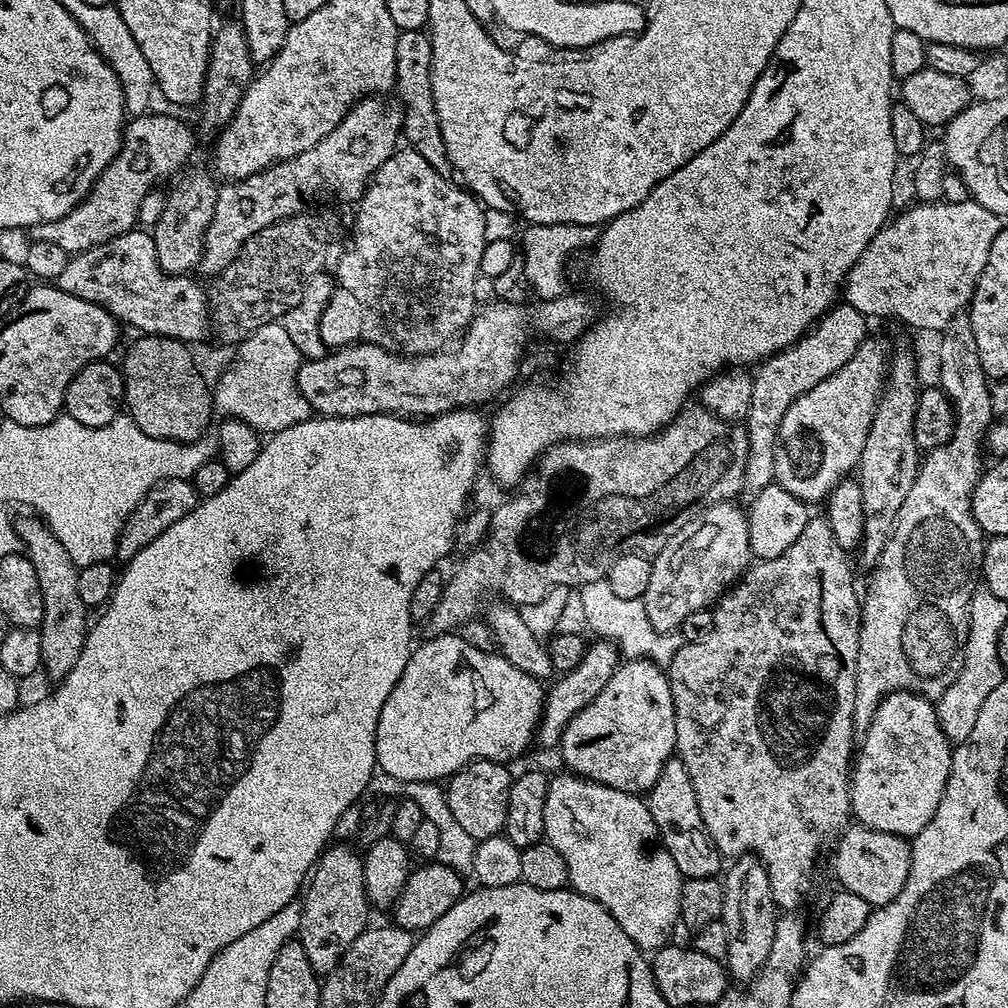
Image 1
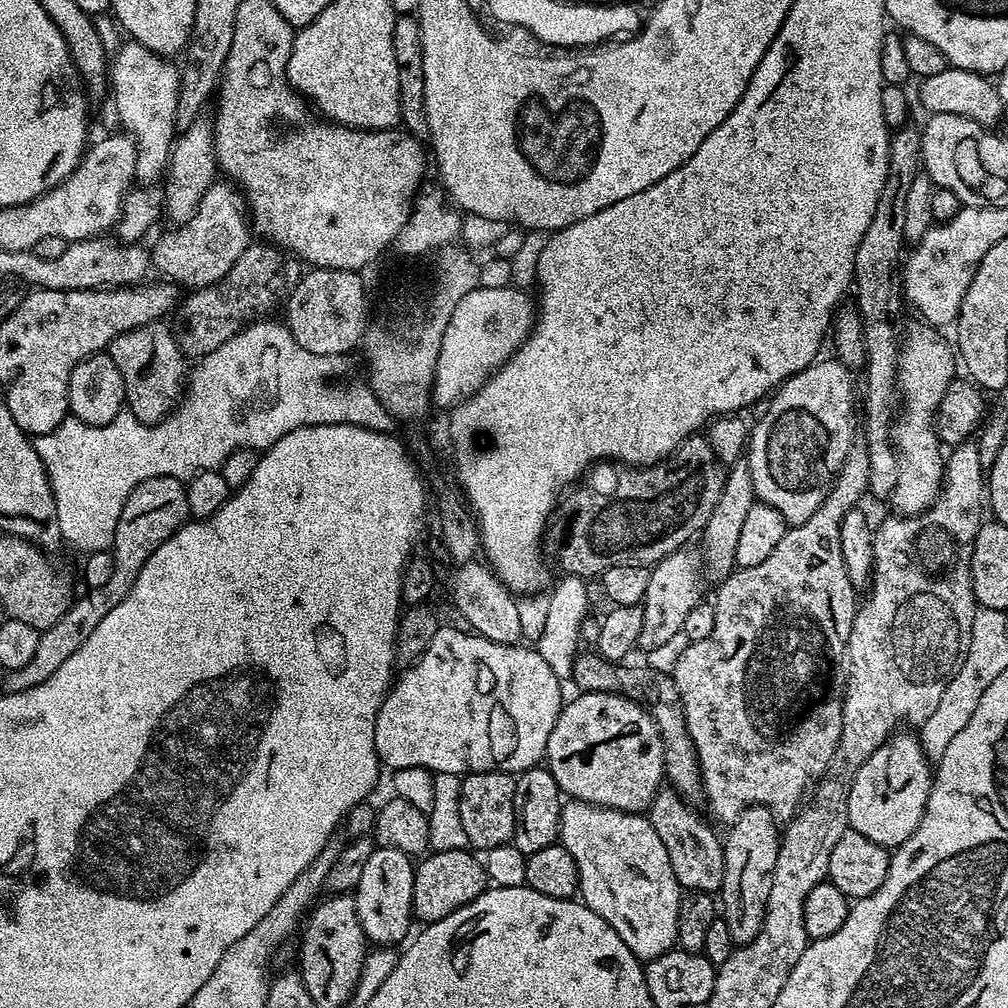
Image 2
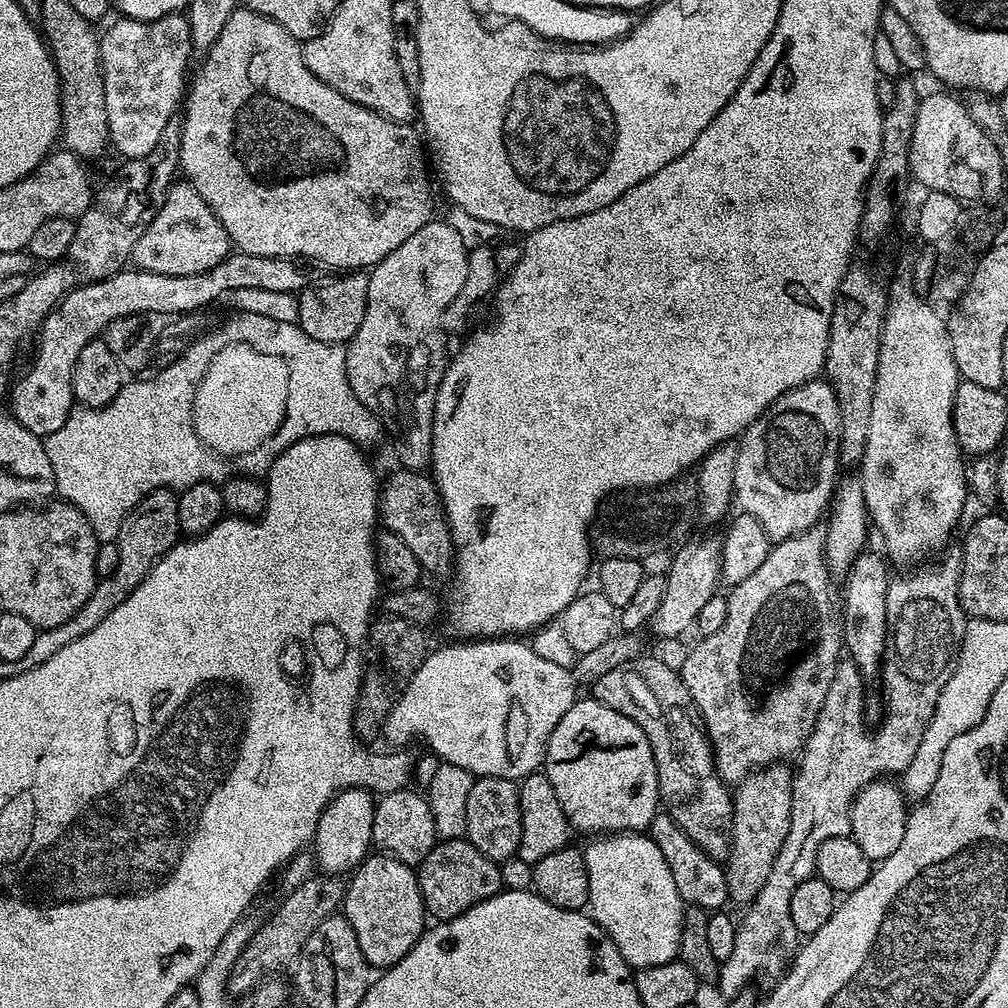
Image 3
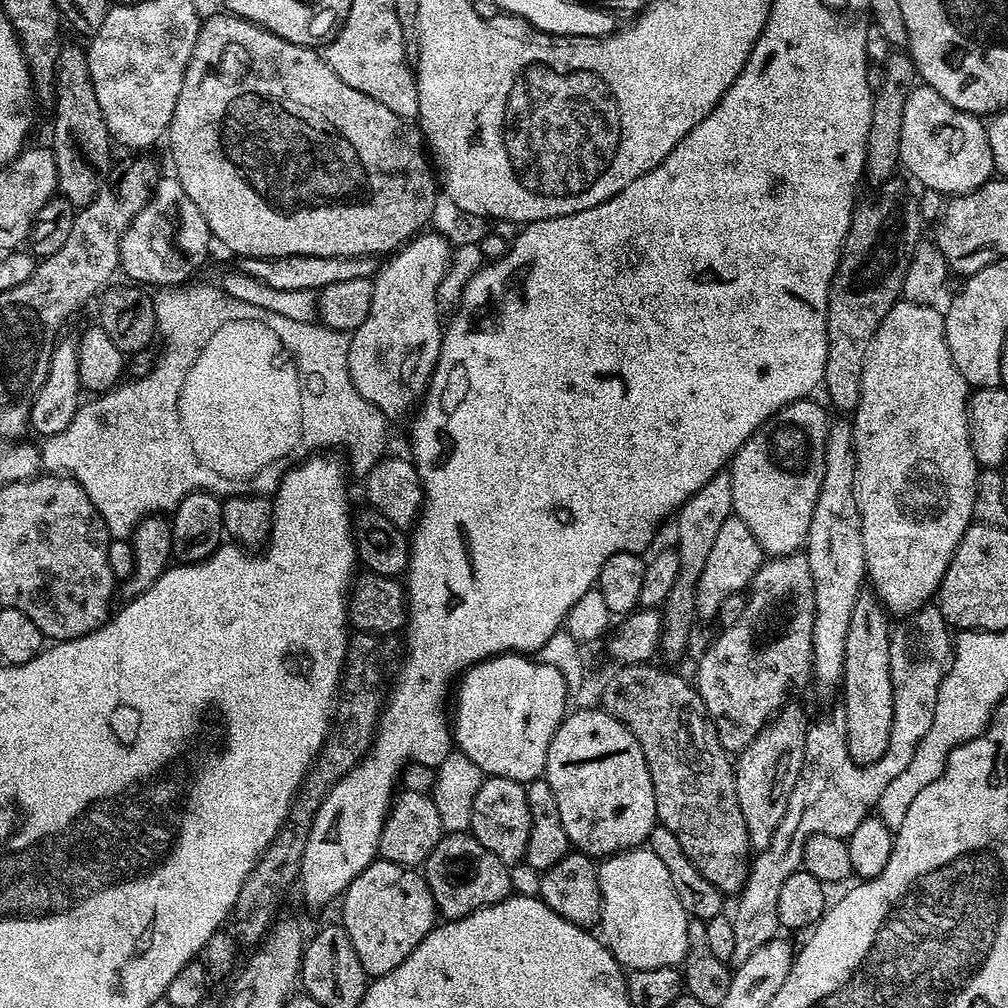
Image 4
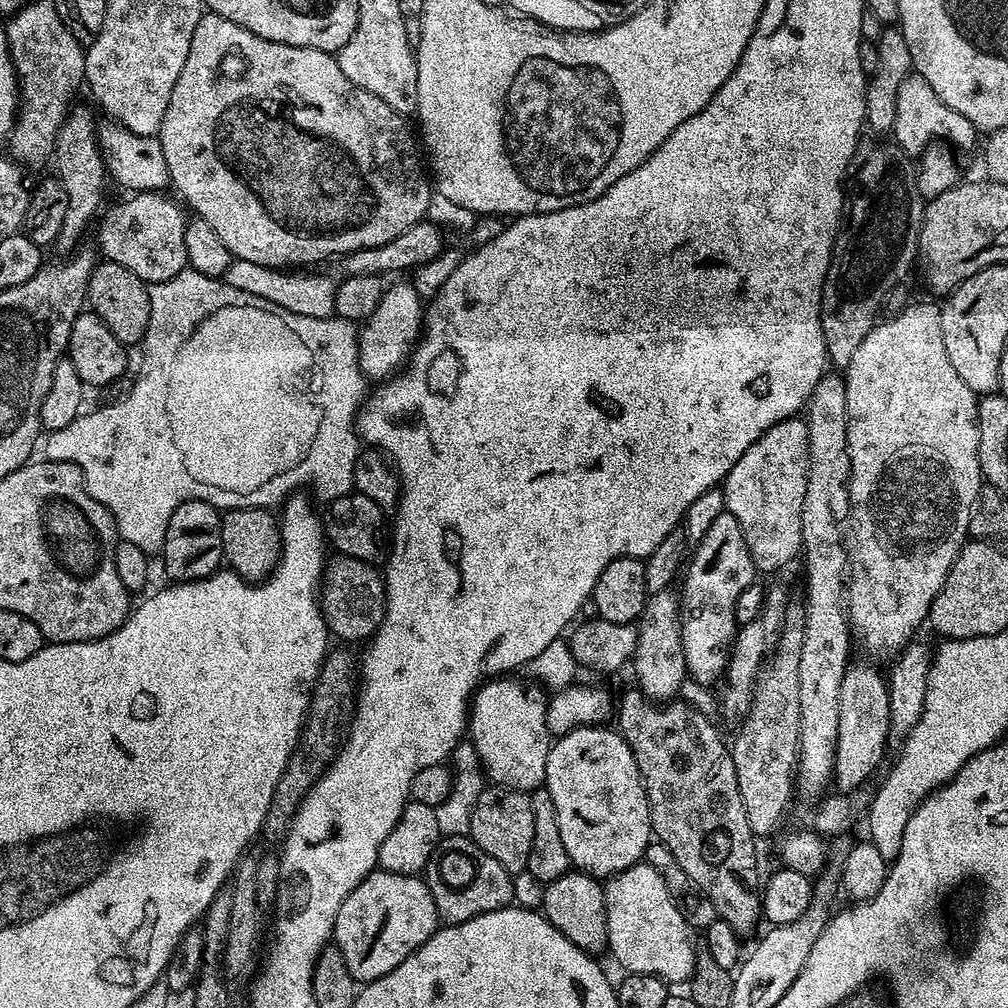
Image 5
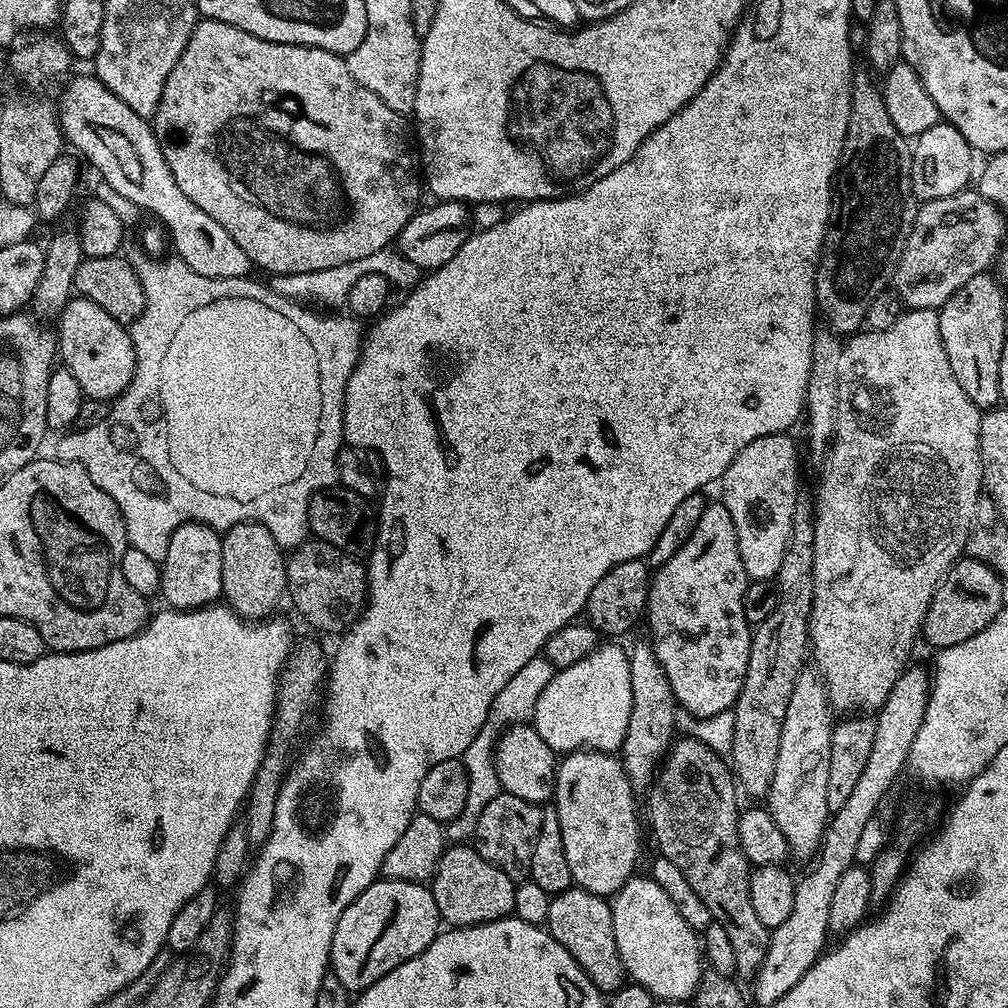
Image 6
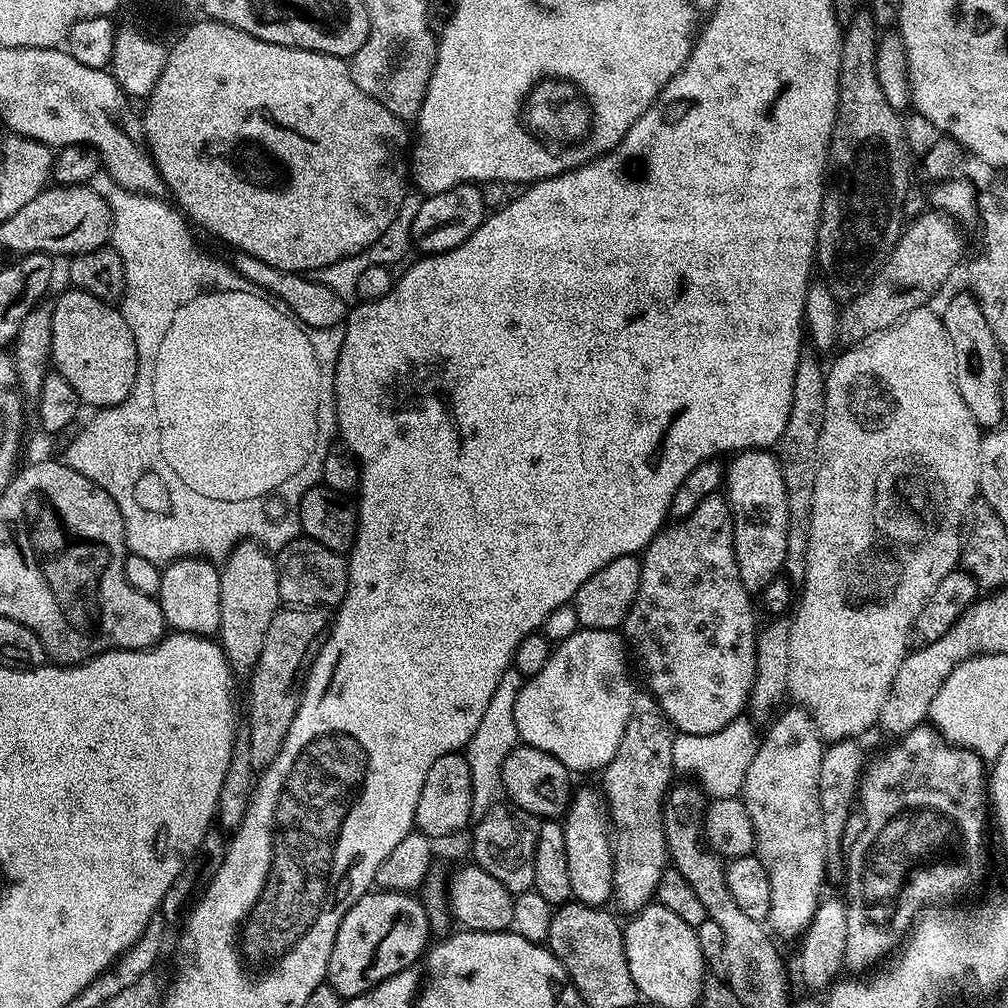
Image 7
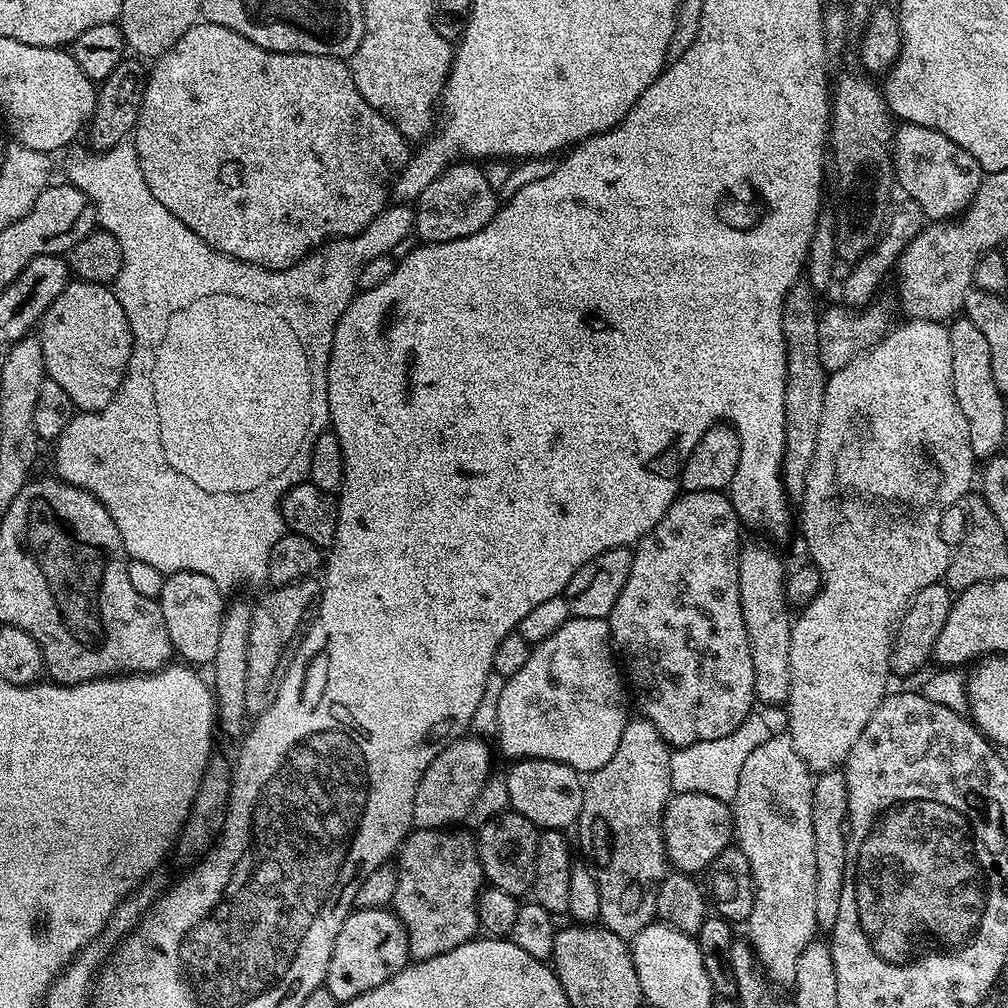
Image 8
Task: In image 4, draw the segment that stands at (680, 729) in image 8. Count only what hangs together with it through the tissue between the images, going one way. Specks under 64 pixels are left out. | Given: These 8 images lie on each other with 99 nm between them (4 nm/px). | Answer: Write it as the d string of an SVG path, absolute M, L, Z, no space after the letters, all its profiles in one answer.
M732 515L718 530L718 538L710 550L710 558L706 558L706 566L696 583L696 610L695 615L719 617L722 602L730 594L744 592L756 577L756 571L764 563L766 553L760 549L760 543L750 532L750 526L742 522L742 518Z

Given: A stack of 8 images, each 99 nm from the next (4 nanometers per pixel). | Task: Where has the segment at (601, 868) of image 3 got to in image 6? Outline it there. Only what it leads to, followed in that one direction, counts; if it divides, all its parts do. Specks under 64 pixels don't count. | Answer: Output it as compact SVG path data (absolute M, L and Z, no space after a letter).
M633 875L631 880L624 883L622 890L618 890L610 900L614 918L614 942L618 942L618 954L624 963L625 973L635 983L641 984L657 1001L691 1001L696 995L696 987L702 971L701 937L693 928L686 926L682 914L678 914L674 902L670 902L670 898L666 898L662 886L658 886L658 882L654 882L651 875L640 875Z

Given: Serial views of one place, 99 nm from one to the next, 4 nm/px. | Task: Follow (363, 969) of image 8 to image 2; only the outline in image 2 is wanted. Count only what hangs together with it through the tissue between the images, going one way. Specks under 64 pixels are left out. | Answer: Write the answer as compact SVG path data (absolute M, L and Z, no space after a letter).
M376 846L370 858L367 859L362 876L354 889L358 922L364 931L365 941L376 946L400 946L409 939L408 927L414 924L413 890L413 857L407 856L402 850L390 850Z

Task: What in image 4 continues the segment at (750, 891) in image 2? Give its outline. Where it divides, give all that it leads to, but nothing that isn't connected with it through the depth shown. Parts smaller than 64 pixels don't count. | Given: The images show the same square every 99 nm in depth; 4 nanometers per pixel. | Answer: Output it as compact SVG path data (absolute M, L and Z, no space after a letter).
M791 704L763 728L734 760L738 806L742 806L742 818L746 818L749 845L756 850L773 847L780 824L790 811L794 793L806 768L804 743L810 720L804 717L798 705Z

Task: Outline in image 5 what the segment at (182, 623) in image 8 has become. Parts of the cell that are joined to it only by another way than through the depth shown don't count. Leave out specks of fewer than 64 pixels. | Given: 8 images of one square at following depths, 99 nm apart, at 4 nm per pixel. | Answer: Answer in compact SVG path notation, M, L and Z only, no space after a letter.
M187 500L178 506L178 510L174 510L170 526L166 526L162 549L164 572L169 576L169 581L204 580L221 567L225 559L220 529L221 517L213 504L201 500Z

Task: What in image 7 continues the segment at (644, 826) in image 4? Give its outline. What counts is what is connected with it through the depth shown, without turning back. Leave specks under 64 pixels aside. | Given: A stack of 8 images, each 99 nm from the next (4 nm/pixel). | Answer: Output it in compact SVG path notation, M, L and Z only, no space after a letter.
M577 787L572 802L562 817L566 834L566 863L570 869L572 900L595 908L607 905L612 900L612 883L616 863L612 857L610 821L603 795L592 788Z

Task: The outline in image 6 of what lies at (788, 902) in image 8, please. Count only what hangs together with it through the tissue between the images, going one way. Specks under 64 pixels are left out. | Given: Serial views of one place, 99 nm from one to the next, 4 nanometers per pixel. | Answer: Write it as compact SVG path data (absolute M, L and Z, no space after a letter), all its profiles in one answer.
M805 666L794 682L790 706L782 722L782 738L778 742L778 758L774 762L774 778L768 787L766 807L778 830L788 843L789 853L805 862L820 851L820 840L828 825L830 813L826 806L826 782L830 779L830 750L834 712L828 702L824 681L815 667Z

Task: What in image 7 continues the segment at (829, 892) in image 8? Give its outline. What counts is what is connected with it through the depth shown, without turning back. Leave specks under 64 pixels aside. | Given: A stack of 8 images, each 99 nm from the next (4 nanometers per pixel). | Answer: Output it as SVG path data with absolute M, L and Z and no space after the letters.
M855 739L850 740L838 740L827 745L825 752L822 754L822 770L818 770L818 802L820 803L820 809L822 810L822 834L826 834L826 858L828 859L828 870L826 873L827 879L829 881L832 880L840 880L843 881L846 876L846 860L842 855L842 848L840 852L840 839L844 836L844 831L848 828L848 819L852 816L852 808L854 812L854 805L858 800L858 793L860 790L860 782L864 775L864 769L866 767L866 759L864 760L864 748L860 745L860 742L857 742Z

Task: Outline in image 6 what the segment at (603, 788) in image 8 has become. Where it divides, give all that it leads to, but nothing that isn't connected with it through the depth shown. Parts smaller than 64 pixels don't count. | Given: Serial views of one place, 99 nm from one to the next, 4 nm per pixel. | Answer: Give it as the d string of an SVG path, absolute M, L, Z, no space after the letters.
M644 642L630 648L628 661L630 662L632 709L624 739L622 759L633 789L644 790L651 785L657 768L660 767L664 757L668 755L668 749L674 743L674 737L678 732L675 726L678 705L674 698L674 690L670 690L670 678L666 678L651 643Z

